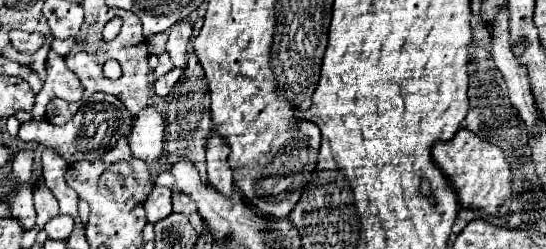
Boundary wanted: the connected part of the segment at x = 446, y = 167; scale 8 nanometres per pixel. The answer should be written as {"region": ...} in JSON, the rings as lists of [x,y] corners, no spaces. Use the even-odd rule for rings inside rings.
{"region":[[[459,129],[453,139],[437,141],[431,149],[431,155],[433,161],[441,167],[441,171],[451,179],[463,207],[475,207],[491,215],[501,215],[503,205],[511,205],[513,173],[509,161],[497,145],[483,141],[473,131]]]}

